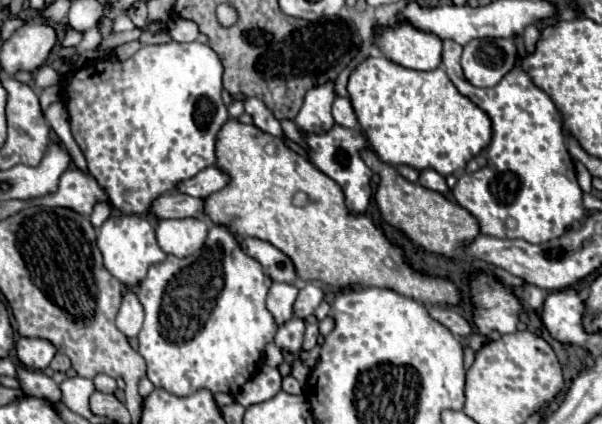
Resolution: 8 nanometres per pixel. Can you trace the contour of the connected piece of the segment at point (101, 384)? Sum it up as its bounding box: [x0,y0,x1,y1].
[92,374,116,394]

